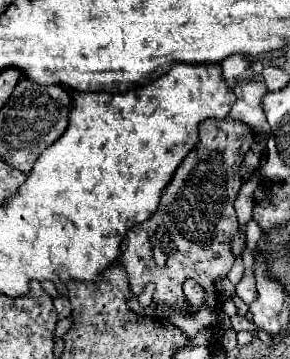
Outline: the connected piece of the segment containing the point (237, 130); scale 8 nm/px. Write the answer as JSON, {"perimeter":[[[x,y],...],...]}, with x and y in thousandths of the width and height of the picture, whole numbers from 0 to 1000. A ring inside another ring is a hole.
{"perimeter":[[[700,337],[686,348],[686,404],[666,415],[631,460],[603,476],[590,510],[562,526],[555,582],[500,621],[466,627],[424,666],[424,694],[410,733],[431,744],[445,772],[445,799],[479,822],[507,788],[528,788],[528,844],[590,850],[610,866],[659,872],[659,844],[631,816],[631,788],[672,777],[721,827],[707,827],[693,855],[741,866],[762,855],[762,822],[748,822],[741,794],[783,772],[810,716],[790,694],[790,671],[824,638],[803,560],[831,521],[824,460],[872,398],[872,370],[852,348],[824,337]],[[576,655],[610,694],[562,694],[576,727],[562,744],[534,733],[521,660]]]}

